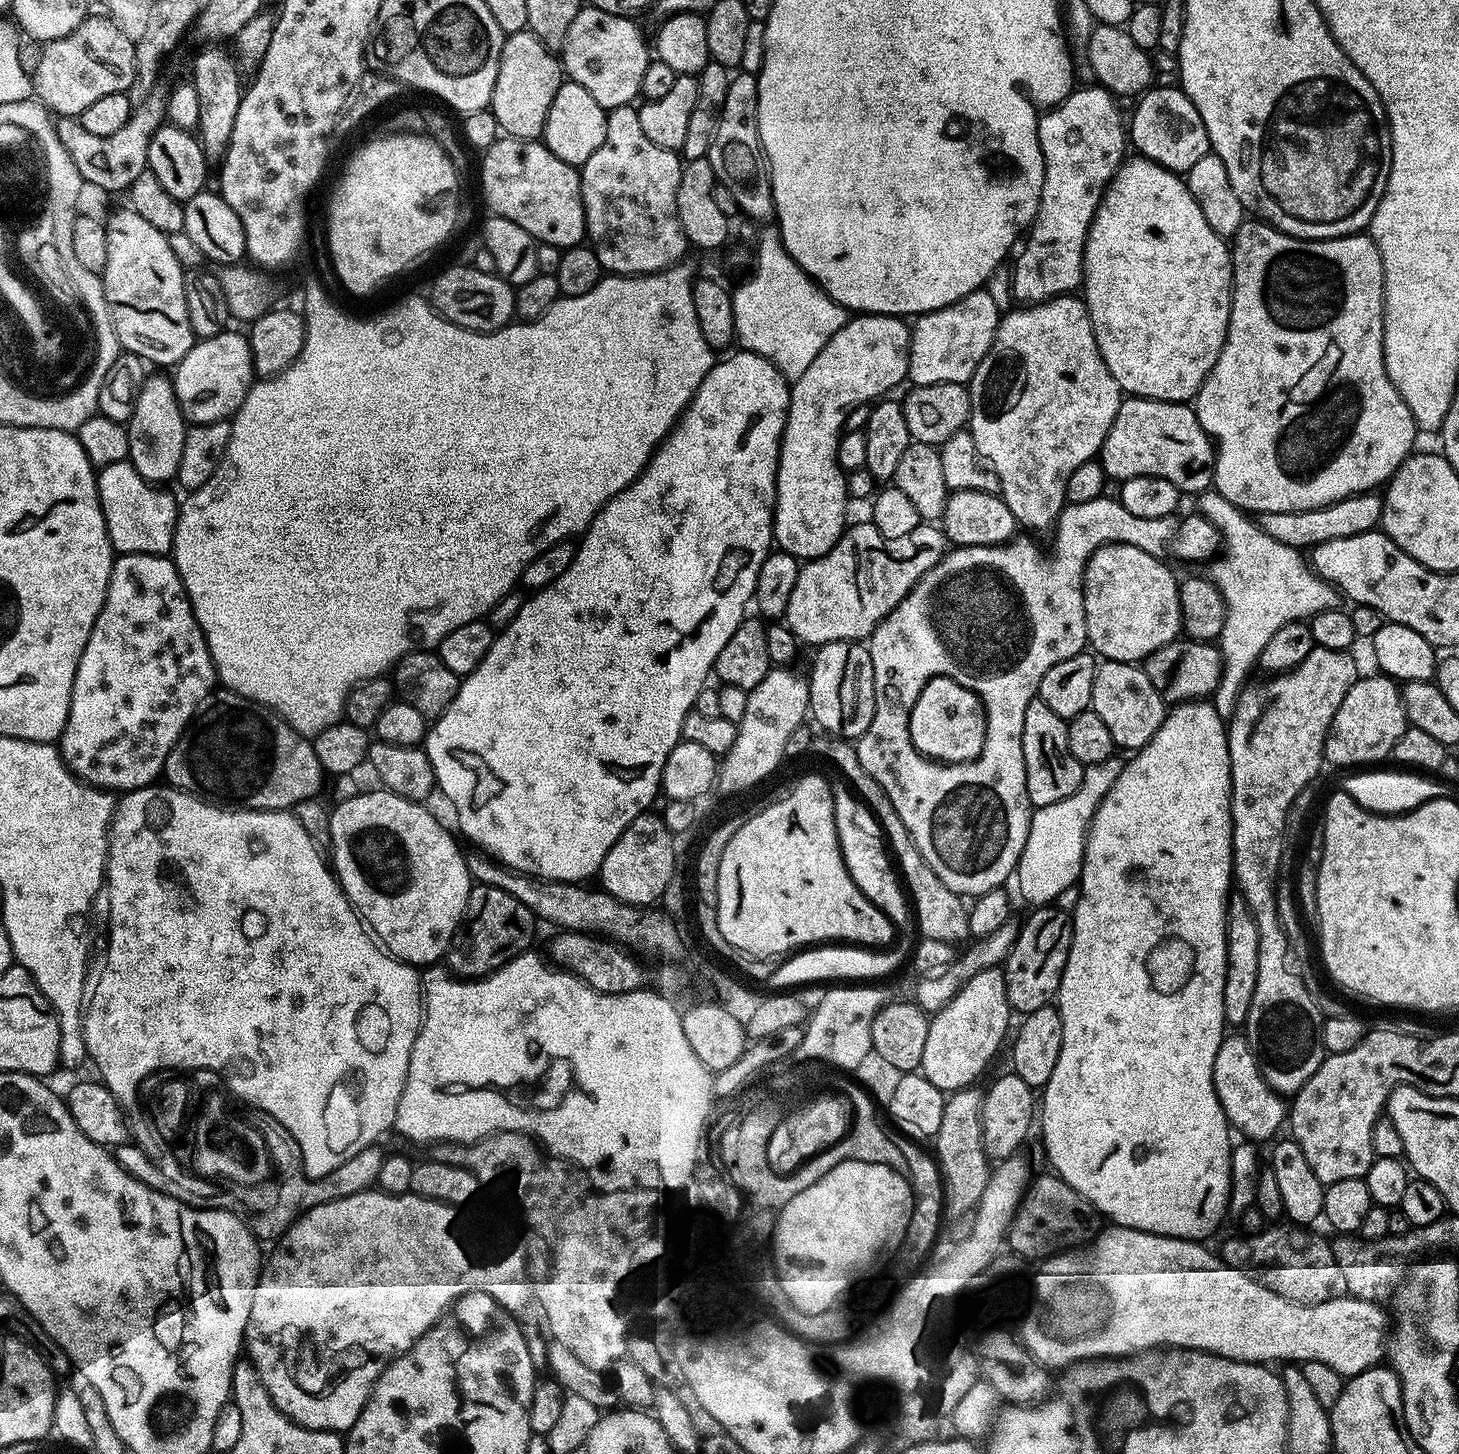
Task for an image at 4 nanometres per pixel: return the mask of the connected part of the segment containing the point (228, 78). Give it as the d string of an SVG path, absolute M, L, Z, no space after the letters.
M207 45L194 60L192 66L191 83L198 93L199 129L198 139L201 143L204 159L209 165L217 165L223 161L228 149L230 135L234 130L234 121L237 118L238 106L241 105L244 84L238 70L235 57L225 47Z

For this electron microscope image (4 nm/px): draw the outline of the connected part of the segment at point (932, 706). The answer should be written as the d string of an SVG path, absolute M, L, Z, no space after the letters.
M936 676L915 700L908 729L913 746L929 759L941 763L975 760L985 742L984 704L968 687L949 676Z

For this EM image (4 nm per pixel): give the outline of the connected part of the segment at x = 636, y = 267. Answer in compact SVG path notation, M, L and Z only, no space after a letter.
M627 104L607 109L607 113L606 138L602 138L602 146L598 146L598 150L594 150L594 154L590 154L579 169L586 236L605 273L647 276L649 272L660 272L681 263L685 259L684 251L690 248L678 218L678 182L682 160L677 153L654 146L654 142L646 138L638 123L638 107Z

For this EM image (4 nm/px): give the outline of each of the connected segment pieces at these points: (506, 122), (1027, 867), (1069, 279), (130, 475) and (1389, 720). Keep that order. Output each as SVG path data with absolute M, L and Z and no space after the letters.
M533 32L507 33L490 105L501 133L517 140L540 140L544 135L546 114L550 114L550 102L554 102L554 94L558 94L565 80L561 57Z
M1116 754L1102 763L1085 765L1083 781L1074 794L1033 811L1026 846L1023 847L1014 873L1021 896L1031 906L1046 906L1057 901L1054 899L1079 881L1089 822L1101 798L1109 792L1124 766L1125 761Z
M1103 86L1080 88L1068 93L1065 100L1047 109L1040 116L1038 138L1044 155L1044 185L1040 195L1040 209L1027 233L1028 241L1019 249L1020 257L1016 265L1011 265L1011 299L1021 305L1040 304L1044 300L1053 300L1055 296L1067 296L1075 293L1084 282L1084 247L1090 234L1090 226L1104 190L1116 177L1116 171L1126 159L1126 120L1120 117L1117 97Z
M128 460L99 469L96 485L108 537L117 553L141 552L151 556L168 556L171 553L178 500L164 489L167 487L142 478Z
M1383 674L1376 676L1361 675L1354 686L1342 698L1342 706L1334 714L1332 724L1328 727L1328 737L1324 743L1324 759L1332 764L1362 764L1358 766L1372 766L1375 760L1380 760L1383 756L1387 757L1391 753L1394 742L1406 727L1406 713L1404 710L1404 697L1402 688L1392 677Z

